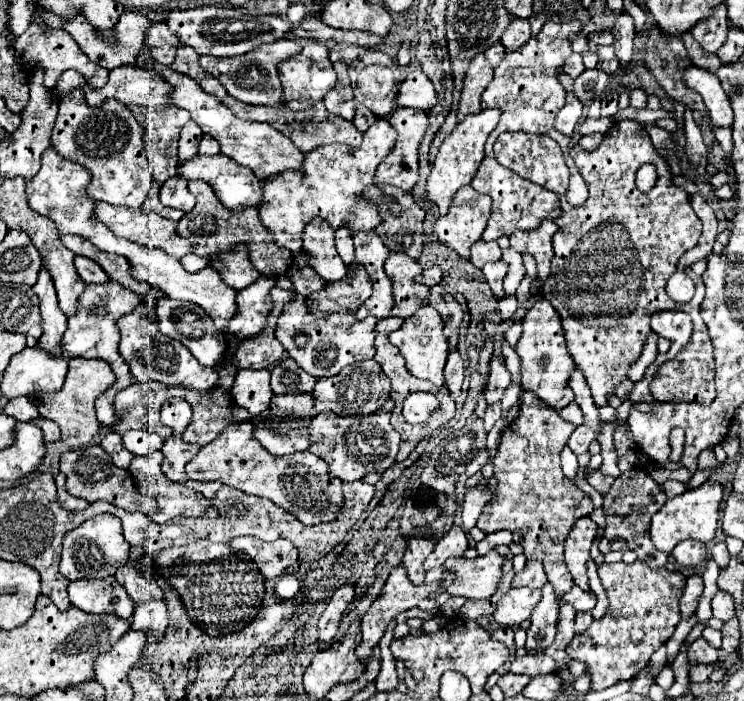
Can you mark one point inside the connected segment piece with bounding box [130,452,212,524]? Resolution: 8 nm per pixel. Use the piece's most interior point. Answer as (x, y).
(173, 499)

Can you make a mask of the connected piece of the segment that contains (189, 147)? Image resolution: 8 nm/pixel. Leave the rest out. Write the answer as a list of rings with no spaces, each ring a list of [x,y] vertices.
[[[192,120],[188,124],[184,124],[184,128],[180,132],[180,148],[178,148],[178,162],[180,164],[194,158],[194,154],[198,154],[198,144],[200,144],[202,136],[204,134],[198,128],[198,124],[194,124]]]

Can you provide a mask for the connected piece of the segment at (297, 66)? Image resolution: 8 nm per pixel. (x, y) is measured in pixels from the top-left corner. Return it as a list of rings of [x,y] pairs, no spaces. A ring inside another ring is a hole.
[[[308,40],[308,44],[304,44],[300,54],[280,62],[278,68],[280,68],[280,82],[282,82],[282,98],[290,110],[304,110],[308,106],[314,106],[336,84],[336,72],[328,58],[328,48],[322,42]]]

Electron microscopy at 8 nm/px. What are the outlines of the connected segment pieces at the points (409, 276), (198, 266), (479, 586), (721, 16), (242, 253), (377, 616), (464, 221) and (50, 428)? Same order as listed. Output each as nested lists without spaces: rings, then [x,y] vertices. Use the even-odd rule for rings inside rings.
[[[392,252],[384,264],[386,276],[392,282],[392,316],[408,318],[418,308],[428,304],[428,288],[424,284],[418,284],[414,278],[422,274],[422,266],[412,260],[408,254],[396,254]]]
[[[188,254],[188,256],[184,256],[182,260],[182,266],[188,270],[188,272],[200,272],[202,268],[206,268],[206,266],[210,266],[210,256],[206,258],[202,258],[202,256],[196,256],[196,254]]]
[[[496,550],[486,556],[470,558],[450,558],[444,562],[444,570],[454,572],[454,582],[446,588],[452,596],[462,596],[466,600],[490,598],[502,578],[504,556]]]
[[[720,4],[718,10],[714,10],[706,22],[694,26],[692,36],[700,42],[706,54],[716,54],[718,48],[726,42],[726,32],[728,32],[726,6]]]
[[[244,244],[236,246],[234,252],[218,254],[214,260],[214,266],[218,268],[222,280],[234,290],[242,290],[250,286],[260,276],[260,272],[250,264]]]
[[[396,566],[396,568],[392,570],[388,582],[386,582],[384,588],[382,588],[382,594],[372,602],[370,610],[368,610],[368,612],[364,614],[364,618],[362,618],[362,642],[360,642],[358,648],[356,648],[358,660],[362,660],[362,664],[366,664],[366,662],[372,658],[372,650],[374,650],[374,646],[378,646],[378,642],[380,642],[380,638],[384,636],[388,624],[390,624],[400,612],[406,612],[406,610],[418,606],[420,600],[424,600],[424,598],[432,596],[434,592],[438,592],[438,588],[440,588],[440,582],[414,586],[414,584],[408,580],[408,574],[406,574],[404,566]]]
[[[472,186],[460,188],[450,212],[434,222],[434,236],[440,244],[450,246],[460,258],[470,258],[470,246],[482,238],[490,218],[490,196],[478,194]]]
[[[40,418],[40,420],[34,420],[34,424],[38,428],[42,428],[44,432],[44,442],[54,442],[60,438],[60,428],[58,424],[54,424],[52,420],[46,420],[46,418]]]

